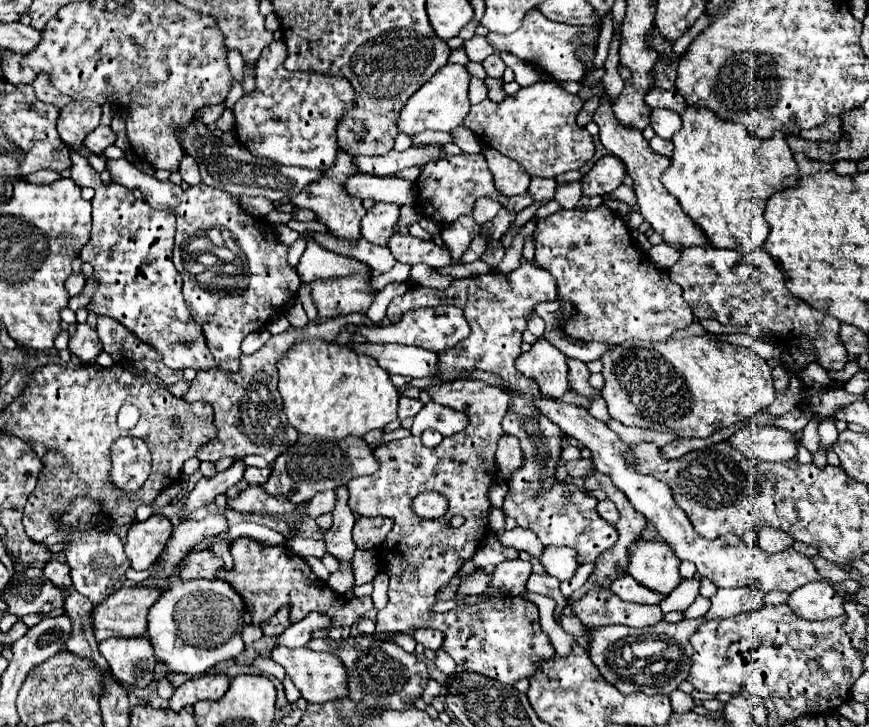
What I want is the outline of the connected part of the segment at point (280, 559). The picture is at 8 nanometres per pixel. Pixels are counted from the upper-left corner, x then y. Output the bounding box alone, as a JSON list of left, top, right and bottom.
[215,538,373,628]

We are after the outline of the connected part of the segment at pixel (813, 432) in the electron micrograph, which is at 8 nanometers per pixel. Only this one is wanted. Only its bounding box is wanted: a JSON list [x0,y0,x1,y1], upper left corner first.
[803,418,821,454]

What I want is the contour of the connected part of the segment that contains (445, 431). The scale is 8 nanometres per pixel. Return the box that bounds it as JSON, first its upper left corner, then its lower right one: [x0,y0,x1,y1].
[411,402,467,436]

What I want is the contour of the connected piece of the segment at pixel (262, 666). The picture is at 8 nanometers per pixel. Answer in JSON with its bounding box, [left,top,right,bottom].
[253,656,285,680]

